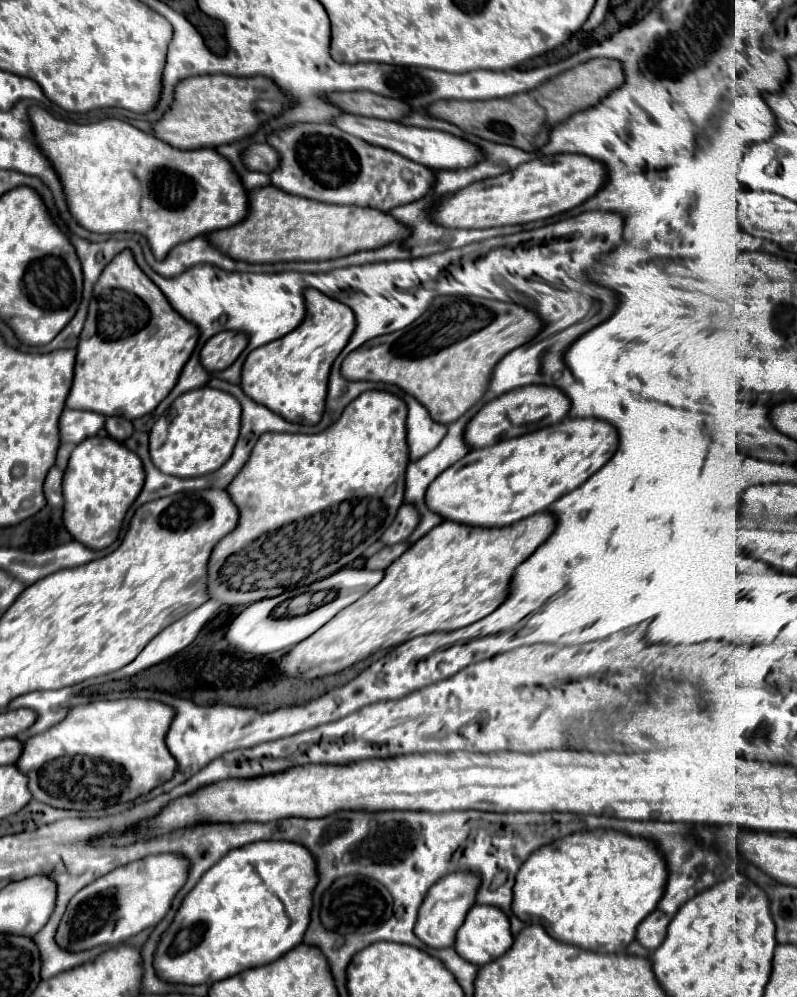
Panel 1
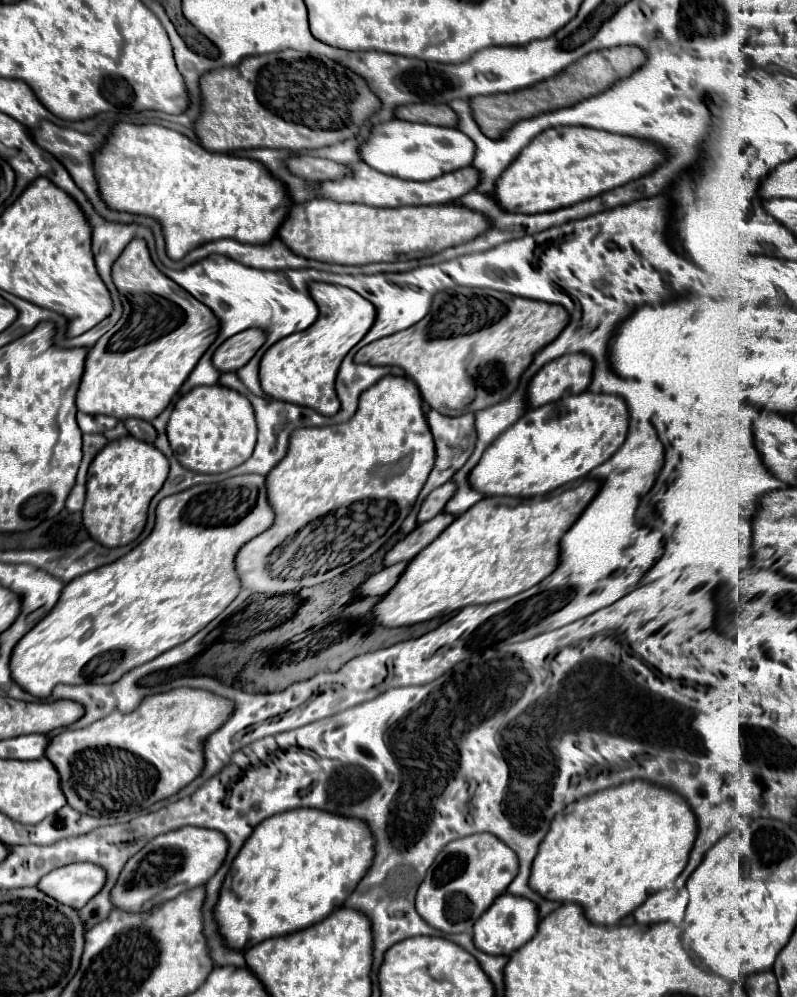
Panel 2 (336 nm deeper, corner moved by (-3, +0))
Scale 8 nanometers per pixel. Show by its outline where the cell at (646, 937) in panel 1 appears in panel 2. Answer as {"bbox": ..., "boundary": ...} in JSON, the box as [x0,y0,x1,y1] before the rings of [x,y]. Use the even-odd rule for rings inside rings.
{"bbox":[634,889,688,925],"boundary":[[[662,889],[650,895],[642,907],[634,911],[634,917],[640,925],[654,925],[654,923],[676,923],[680,925],[684,919],[684,909],[688,903],[686,889]]]}

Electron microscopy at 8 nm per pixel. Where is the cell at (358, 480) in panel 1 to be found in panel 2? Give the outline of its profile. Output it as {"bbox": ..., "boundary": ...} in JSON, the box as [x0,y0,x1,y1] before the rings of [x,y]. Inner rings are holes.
{"bbox":[236,375,434,595],"boundary":[[[386,375],[386,379],[380,379],[374,387],[360,395],[358,411],[346,423],[294,429],[286,457],[270,471],[270,475],[266,475],[268,503],[274,509],[276,519],[270,529],[244,543],[236,555],[236,573],[242,587],[264,595],[292,593],[330,581],[350,567],[362,563],[400,529],[420,489],[424,487],[432,465],[434,441],[422,413],[420,391],[412,379]],[[404,457],[410,457],[408,469],[400,475],[384,479],[378,467],[396,463]]]}

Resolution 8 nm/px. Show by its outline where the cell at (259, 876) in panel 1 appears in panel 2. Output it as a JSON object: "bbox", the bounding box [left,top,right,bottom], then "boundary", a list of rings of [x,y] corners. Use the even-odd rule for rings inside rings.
{"bbox":[214,809,374,951],"boundary":[[[318,809],[286,811],[264,819],[242,845],[242,851],[236,855],[222,883],[214,907],[220,937],[230,949],[242,951],[244,947],[252,947],[270,937],[290,935],[326,919],[356,889],[358,879],[362,879],[366,867],[370,867],[370,855],[374,855],[374,847],[370,847],[370,831],[356,819],[342,819]]]}

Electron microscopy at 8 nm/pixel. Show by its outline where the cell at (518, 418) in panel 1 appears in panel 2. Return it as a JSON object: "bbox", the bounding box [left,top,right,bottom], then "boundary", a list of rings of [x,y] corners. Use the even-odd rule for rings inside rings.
{"bbox":[526,353,592,409],"boundary":[[[582,353],[564,355],[542,367],[526,391],[528,409],[542,407],[566,395],[578,395],[588,389],[592,379],[592,359]]]}

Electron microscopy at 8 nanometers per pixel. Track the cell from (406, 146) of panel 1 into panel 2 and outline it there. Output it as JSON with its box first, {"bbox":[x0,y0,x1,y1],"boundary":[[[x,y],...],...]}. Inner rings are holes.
{"bbox":[360,119,476,181],"boundary":[[[390,119],[386,123],[374,125],[366,143],[360,147],[360,157],[376,171],[394,175],[410,181],[432,181],[450,171],[470,167],[474,161],[476,145],[456,127],[438,127],[426,123],[410,123],[400,119]]]}

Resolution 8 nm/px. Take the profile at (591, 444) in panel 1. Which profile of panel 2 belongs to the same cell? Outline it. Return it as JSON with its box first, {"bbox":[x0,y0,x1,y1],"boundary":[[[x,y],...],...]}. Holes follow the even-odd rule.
{"bbox":[470,391,628,497],"boundary":[[[584,391],[528,411],[502,433],[470,471],[470,485],[484,497],[538,497],[586,477],[626,441],[628,407],[622,397]]]}

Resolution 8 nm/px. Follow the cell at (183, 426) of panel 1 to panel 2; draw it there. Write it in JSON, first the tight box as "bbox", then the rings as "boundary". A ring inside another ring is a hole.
{"bbox":[168,385,256,473],"boundary":[[[222,385],[194,387],[174,405],[168,441],[178,463],[194,473],[224,473],[244,463],[256,445],[256,419],[250,401]]]}

